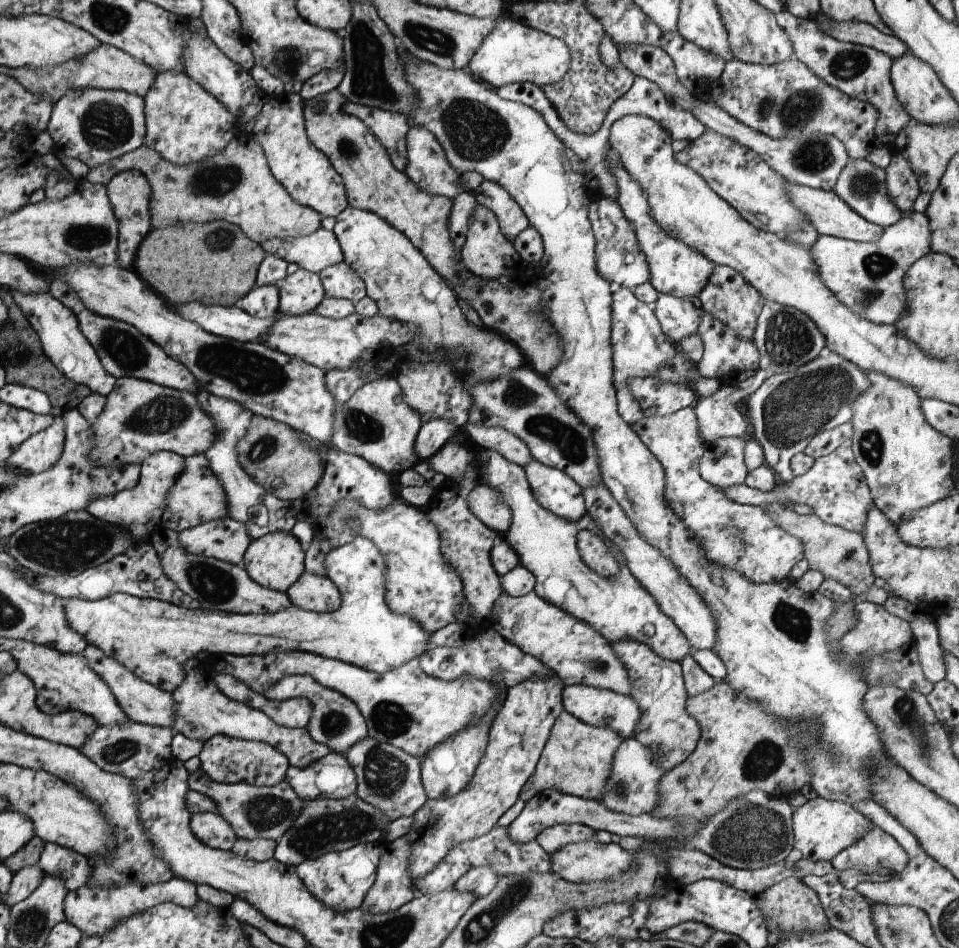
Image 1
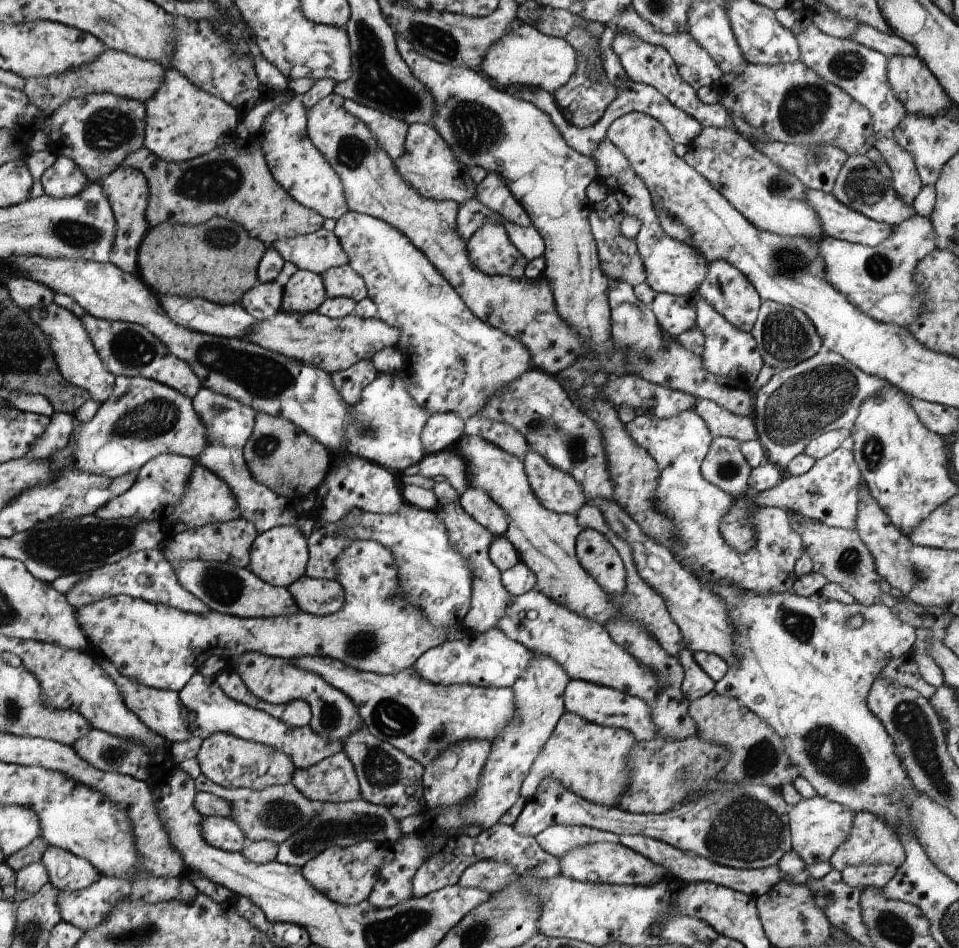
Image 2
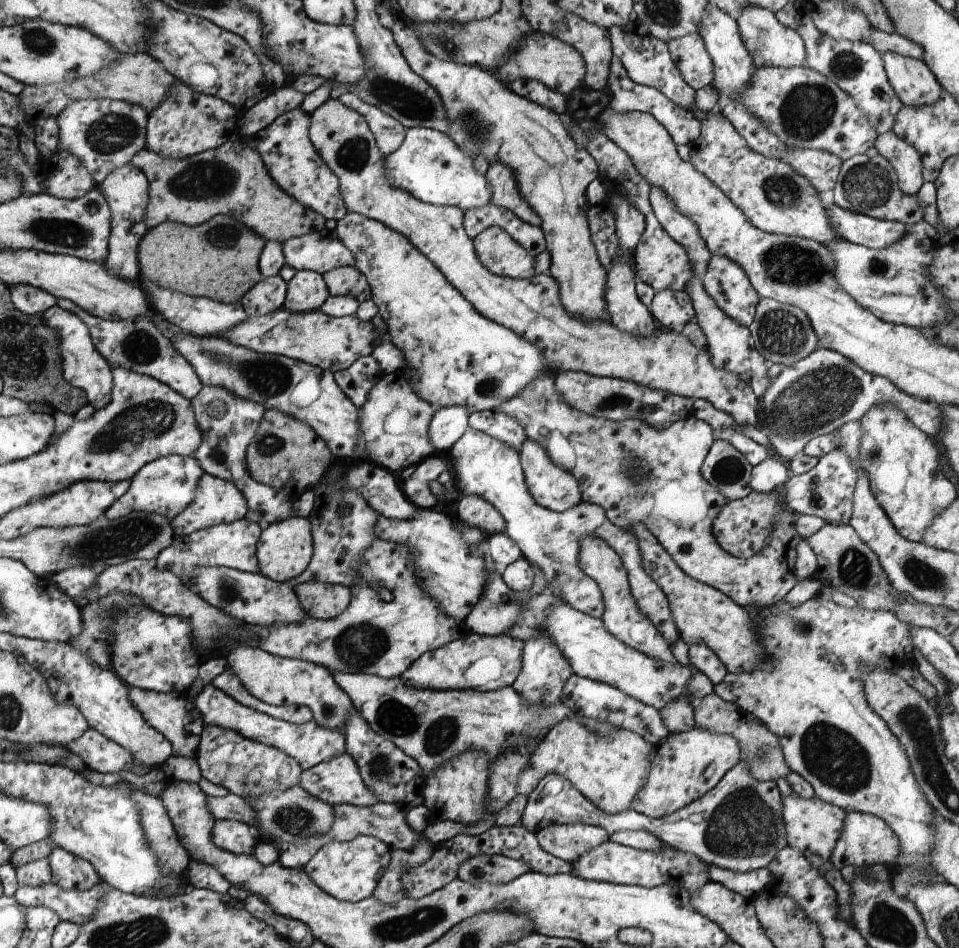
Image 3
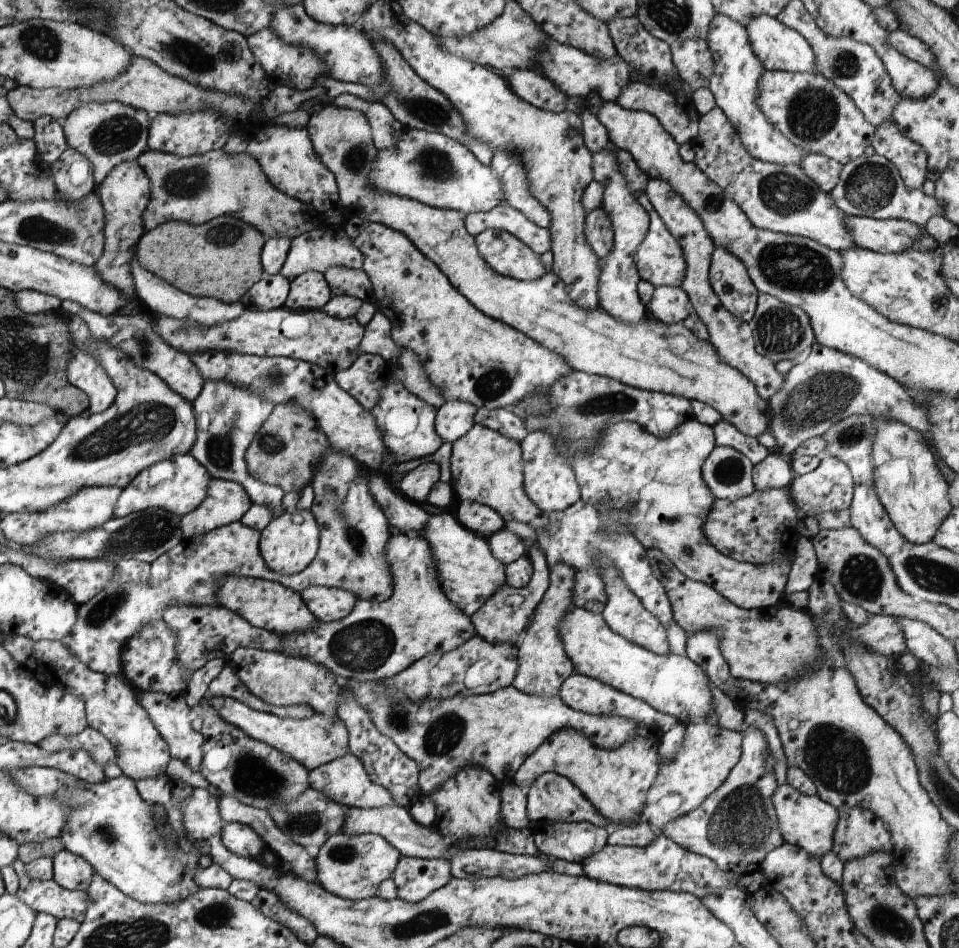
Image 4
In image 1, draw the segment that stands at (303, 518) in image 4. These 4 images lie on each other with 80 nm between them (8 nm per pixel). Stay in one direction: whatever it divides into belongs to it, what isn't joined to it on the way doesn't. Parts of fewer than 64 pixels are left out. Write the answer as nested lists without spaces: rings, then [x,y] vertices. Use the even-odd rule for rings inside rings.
[[[277,531],[250,541],[244,552],[243,567],[257,584],[269,590],[284,593],[305,571],[304,553],[291,532]]]

